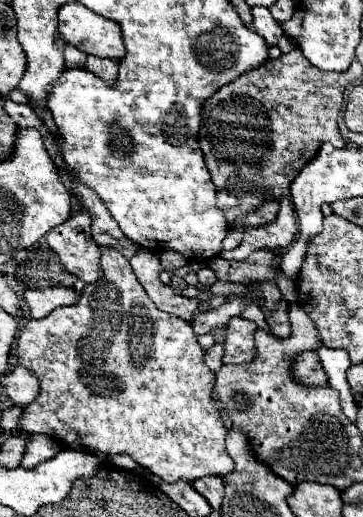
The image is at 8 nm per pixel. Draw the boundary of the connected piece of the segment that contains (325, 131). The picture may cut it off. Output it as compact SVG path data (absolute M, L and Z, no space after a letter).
M294 47L294 51L280 55L278 59L268 59L260 69L240 75L234 83L218 89L202 107L200 125L200 147L216 185L218 207L224 213L232 229L242 229L246 215L260 209L266 203L266 191L272 193L272 201L282 201L290 197L290 183L300 173L302 165L316 157L322 143L332 143L334 147L346 147L336 119L342 107L342 93L346 89L346 73L330 73L314 67L304 53Z

